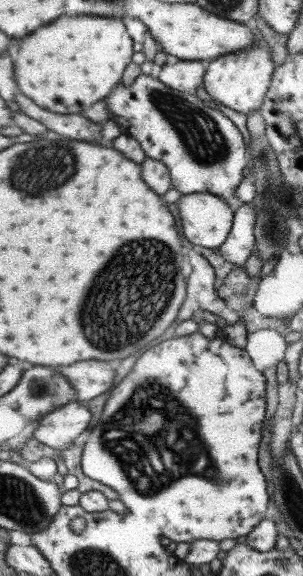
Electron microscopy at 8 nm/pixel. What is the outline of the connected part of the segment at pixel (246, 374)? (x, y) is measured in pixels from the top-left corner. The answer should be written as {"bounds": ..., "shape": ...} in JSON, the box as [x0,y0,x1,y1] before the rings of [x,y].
{"bounds":[80,332,269,544],"shape":[[[196,332],[194,336],[172,338],[172,340],[164,340],[158,346],[152,346],[138,358],[132,372],[112,390],[104,412],[95,418],[90,430],[86,433],[84,450],[80,456],[84,475],[118,492],[119,500],[126,505],[127,512],[140,527],[159,537],[166,537],[175,543],[189,544],[196,543],[196,540],[214,540],[220,543],[222,540],[246,537],[258,523],[268,516],[266,513],[269,502],[267,484],[258,465],[258,450],[260,450],[262,424],[264,424],[264,412],[266,412],[266,379],[262,373],[256,368],[245,349],[231,345],[223,336],[209,338]]]}

